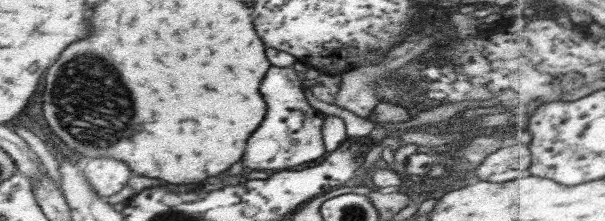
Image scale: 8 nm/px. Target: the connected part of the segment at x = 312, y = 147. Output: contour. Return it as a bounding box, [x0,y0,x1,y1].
[243,67,326,172]

